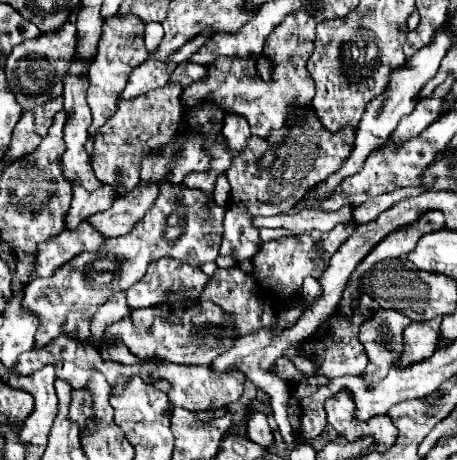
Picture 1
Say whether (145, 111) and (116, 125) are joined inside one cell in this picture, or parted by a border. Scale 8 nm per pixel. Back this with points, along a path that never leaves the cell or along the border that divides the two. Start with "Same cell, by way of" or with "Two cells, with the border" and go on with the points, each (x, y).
Same cell, by way of (118, 120)

